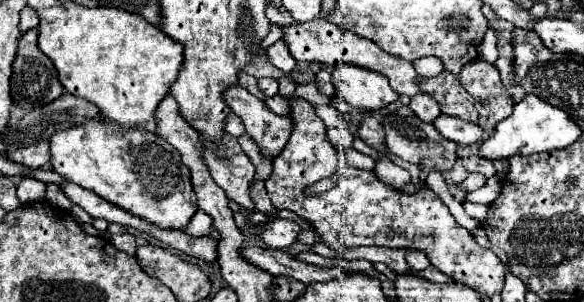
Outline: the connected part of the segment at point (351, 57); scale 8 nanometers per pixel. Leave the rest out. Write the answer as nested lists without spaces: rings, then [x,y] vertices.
[[[317,17],[309,23],[293,23],[293,25],[285,25],[283,29],[283,41],[287,43],[287,49],[291,53],[293,59],[297,61],[317,61],[321,65],[331,65],[331,67],[339,67],[339,65],[355,65],[355,67],[363,67],[369,71],[377,71],[383,73],[393,91],[397,91],[399,95],[405,93],[409,97],[421,93],[415,77],[417,71],[413,67],[413,63],[405,61],[405,59],[397,59],[389,53],[385,53],[381,47],[377,47],[377,43],[363,39],[351,31],[343,31],[339,29],[335,23],[325,21],[325,17]]]

